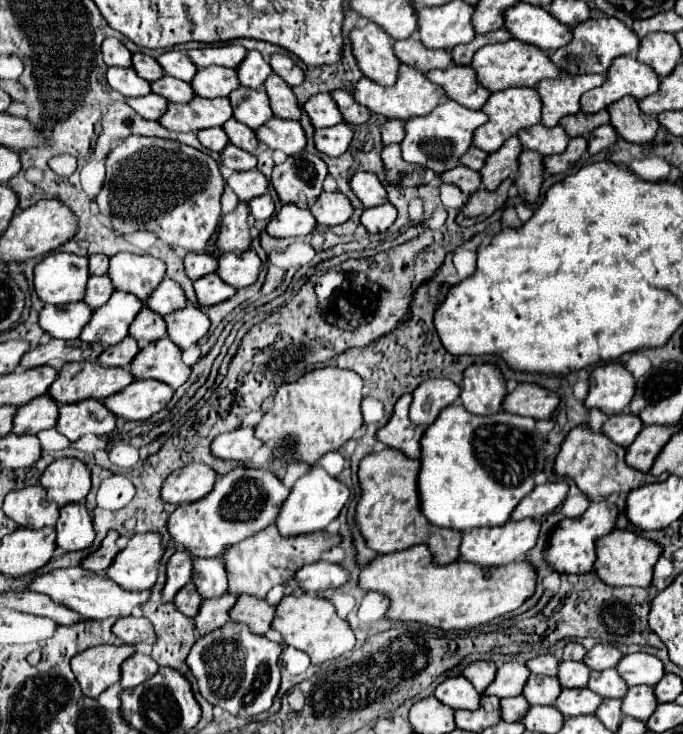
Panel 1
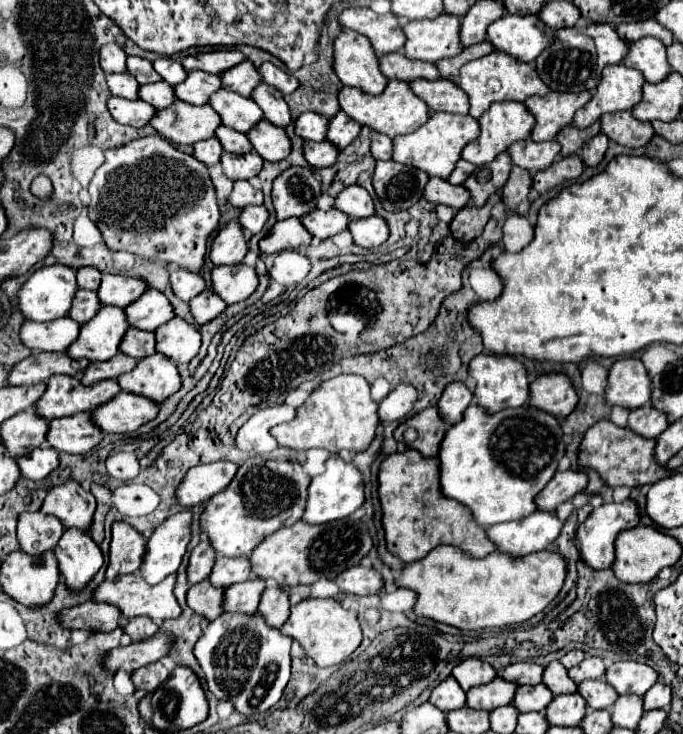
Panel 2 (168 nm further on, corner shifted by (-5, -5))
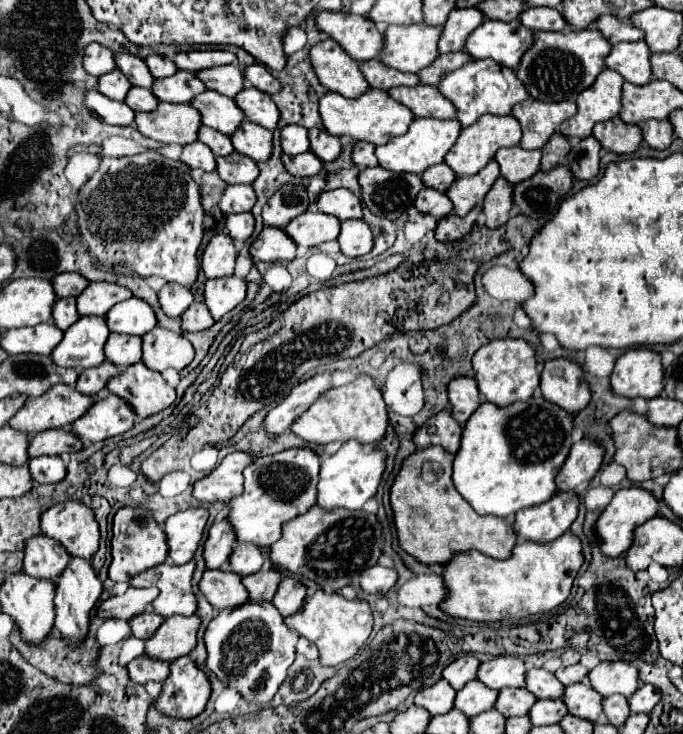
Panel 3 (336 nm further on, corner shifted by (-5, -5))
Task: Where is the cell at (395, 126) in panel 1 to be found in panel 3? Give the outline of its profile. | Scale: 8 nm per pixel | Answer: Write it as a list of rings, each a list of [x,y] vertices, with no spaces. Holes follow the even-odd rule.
[[[354,142],[354,152],[352,152],[352,160],[356,164],[362,164],[364,166],[376,166],[376,154],[374,154],[374,144],[370,142]]]

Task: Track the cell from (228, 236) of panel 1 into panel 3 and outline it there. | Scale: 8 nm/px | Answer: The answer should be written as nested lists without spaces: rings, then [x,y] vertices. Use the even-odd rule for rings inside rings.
[[[216,234],[204,254],[202,254],[202,270],[206,278],[218,278],[218,276],[230,276],[234,274],[238,250],[234,246],[234,240],[228,234]]]

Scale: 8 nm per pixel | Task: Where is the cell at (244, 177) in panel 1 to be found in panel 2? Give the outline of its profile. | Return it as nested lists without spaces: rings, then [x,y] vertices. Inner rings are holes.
[[[234,182],[234,190],[228,196],[234,208],[246,208],[250,204],[262,204],[262,190],[254,190],[248,182]]]

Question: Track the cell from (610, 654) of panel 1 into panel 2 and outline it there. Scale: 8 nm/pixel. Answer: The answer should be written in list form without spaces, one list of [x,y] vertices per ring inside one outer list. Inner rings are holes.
[[[584,658],[578,666],[570,668],[568,670],[568,676],[580,684],[582,680],[594,680],[594,678],[602,678],[606,672],[606,666],[604,666],[604,660],[602,658]]]

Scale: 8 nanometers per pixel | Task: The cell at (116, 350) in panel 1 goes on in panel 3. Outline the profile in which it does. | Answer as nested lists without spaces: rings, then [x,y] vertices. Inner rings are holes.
[[[104,362],[100,366],[94,366],[94,368],[86,368],[80,372],[80,378],[76,382],[76,390],[82,392],[82,394],[98,394],[106,388],[108,380],[118,376],[122,372],[122,368],[118,368],[116,364],[112,362]]]

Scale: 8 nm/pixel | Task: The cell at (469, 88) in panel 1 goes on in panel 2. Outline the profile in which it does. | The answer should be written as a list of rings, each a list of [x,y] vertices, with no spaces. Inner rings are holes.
[[[412,80],[408,86],[434,112],[468,114],[468,96],[452,80]]]

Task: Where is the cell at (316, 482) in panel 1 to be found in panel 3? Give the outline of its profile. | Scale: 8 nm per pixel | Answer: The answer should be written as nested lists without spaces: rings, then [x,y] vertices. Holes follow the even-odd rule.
[[[356,440],[344,442],[342,448],[334,456],[330,456],[320,468],[316,504],[322,510],[334,510],[334,508],[360,510],[364,502],[376,494],[380,476],[384,472],[384,460],[386,460],[386,452],[382,452],[376,446],[372,452],[366,452],[366,448]]]

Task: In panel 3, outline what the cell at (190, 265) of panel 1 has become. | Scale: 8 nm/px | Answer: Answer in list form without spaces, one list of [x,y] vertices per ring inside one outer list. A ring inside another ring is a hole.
[[[166,282],[158,290],[158,300],[160,300],[162,310],[168,316],[178,316],[194,302],[194,294],[188,286],[182,286],[182,284],[176,284],[176,282]]]

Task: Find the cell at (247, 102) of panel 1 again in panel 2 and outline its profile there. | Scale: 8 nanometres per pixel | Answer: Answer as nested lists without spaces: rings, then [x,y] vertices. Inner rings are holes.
[[[224,88],[212,96],[210,106],[222,118],[224,126],[234,128],[238,132],[248,132],[256,122],[264,118],[262,110],[254,104],[254,100]]]

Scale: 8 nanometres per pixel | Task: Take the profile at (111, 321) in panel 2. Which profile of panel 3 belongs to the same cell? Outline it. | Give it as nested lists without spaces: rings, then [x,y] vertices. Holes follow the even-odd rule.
[[[82,316],[64,332],[64,340],[52,352],[52,360],[66,368],[92,368],[106,360],[104,344],[110,336],[104,316]]]

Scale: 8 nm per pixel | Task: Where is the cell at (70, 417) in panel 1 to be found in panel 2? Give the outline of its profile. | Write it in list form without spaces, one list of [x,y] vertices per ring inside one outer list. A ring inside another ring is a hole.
[[[80,412],[80,416],[52,420],[46,432],[46,444],[58,452],[86,454],[100,444],[102,436],[100,428],[92,424],[90,412]]]

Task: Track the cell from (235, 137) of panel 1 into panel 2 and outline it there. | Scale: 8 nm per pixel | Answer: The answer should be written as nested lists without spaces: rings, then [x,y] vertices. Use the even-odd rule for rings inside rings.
[[[218,126],[214,136],[220,140],[220,146],[222,146],[224,152],[232,152],[232,154],[246,154],[246,152],[252,152],[252,146],[248,144],[246,134],[236,132],[236,130],[228,128],[228,126]]]

